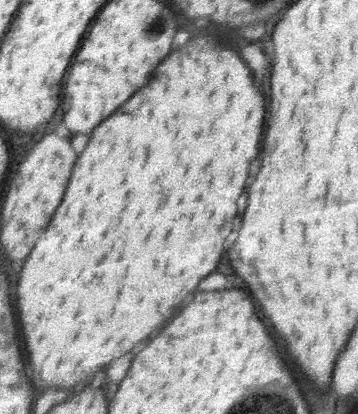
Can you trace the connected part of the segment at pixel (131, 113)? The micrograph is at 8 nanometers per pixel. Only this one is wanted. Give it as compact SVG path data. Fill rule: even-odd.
M202 34L192 38L184 48L172 52L154 72L152 80L146 88L126 100L120 110L116 110L108 120L104 120L90 138L86 150L77 156L74 163L70 182L64 194L62 204L52 216L46 232L38 238L34 250L26 258L26 266L20 270L18 280L18 321L22 324L26 352L28 352L28 374L30 382L36 390L46 388L64 388L70 390L74 386L88 384L100 372L102 366L110 364L112 360L120 358L120 354L132 350L138 342L148 338L154 330L162 328L166 320L176 316L180 304L194 292L198 282L206 278L216 266L224 252L224 240L232 232L232 220L238 212L236 200L240 198L242 190L246 188L248 180L248 166L260 152L260 140L264 130L264 96L254 86L252 70L240 60L238 52L222 44L218 38Z

